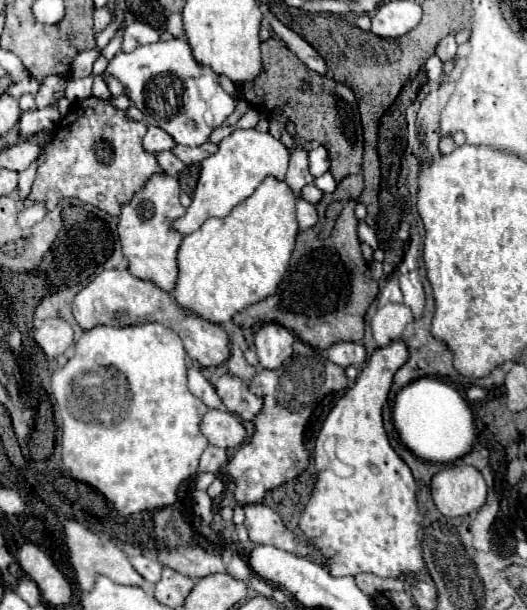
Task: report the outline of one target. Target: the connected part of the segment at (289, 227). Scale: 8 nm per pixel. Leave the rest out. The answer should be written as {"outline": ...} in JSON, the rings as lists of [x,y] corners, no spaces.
{"outline":[[[267,176],[261,182],[261,186],[243,204],[239,204],[227,218],[209,218],[199,230],[185,236],[177,258],[179,262],[177,288],[173,290],[173,298],[177,300],[177,304],[213,324],[223,326],[233,318],[233,314],[271,296],[287,272],[289,258],[295,246],[295,234],[299,230],[295,218],[295,202],[297,196],[293,194],[293,190],[287,186],[285,180]]]}

